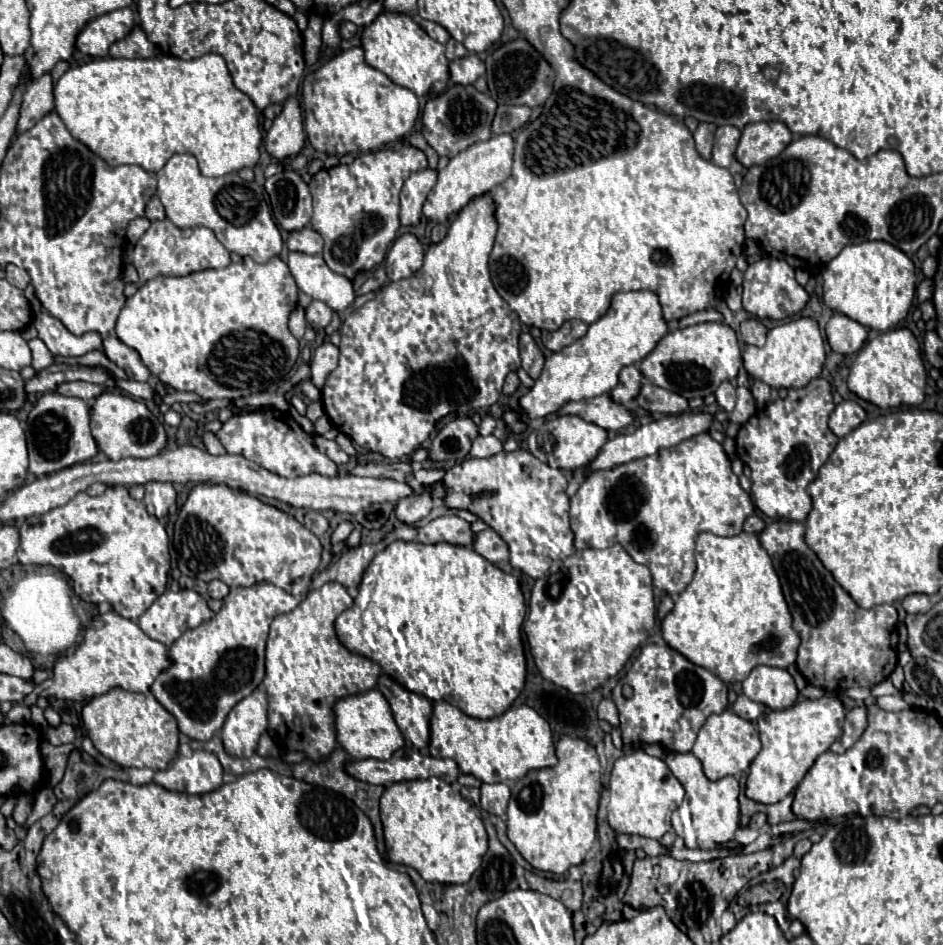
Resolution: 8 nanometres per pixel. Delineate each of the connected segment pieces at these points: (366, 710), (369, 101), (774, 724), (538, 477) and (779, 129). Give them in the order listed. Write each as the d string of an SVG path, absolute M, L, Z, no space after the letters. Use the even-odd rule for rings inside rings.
M376 688L364 694L354 694L354 696L336 700L332 706L332 712L334 712L334 724L336 724L336 740L356 760L364 760L364 758L386 760L394 754L394 750L404 746L404 738L394 722L392 710L386 698Z
M358 46L336 54L304 78L302 106L310 144L334 156L378 150L408 134L420 114L416 94L390 82L386 74L368 66Z
M822 696L818 700L800 700L786 710L766 710L758 720L762 750L752 760L746 778L746 796L760 804L776 804L784 800L800 784L814 760L824 754L842 734L844 706L838 696Z
M518 448L514 452L498 452L490 458L466 458L446 472L444 486L444 506L470 510L496 530L508 544L510 564L530 578L542 578L550 568L550 560L562 560L576 552L568 520L568 476L564 470L540 462L528 450ZM486 490L494 494L482 496Z
M752 122L742 130L742 138L736 150L736 160L746 168L762 164L778 156L792 142L792 132L784 122Z

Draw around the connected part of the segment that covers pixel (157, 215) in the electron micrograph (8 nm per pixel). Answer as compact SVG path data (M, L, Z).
M156 196L150 198L150 202L148 202L148 206L146 206L146 218L148 218L150 222L154 222L154 220L164 220L164 218L166 218L164 206L162 206L162 202L160 202Z

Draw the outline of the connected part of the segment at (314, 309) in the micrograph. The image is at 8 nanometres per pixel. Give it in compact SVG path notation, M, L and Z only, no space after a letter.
M314 300L308 308L306 308L306 322L316 330L316 328L326 328L332 320L332 310L330 306L326 306L324 302Z

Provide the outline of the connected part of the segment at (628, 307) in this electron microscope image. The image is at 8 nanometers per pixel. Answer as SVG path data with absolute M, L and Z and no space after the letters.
M650 290L618 292L612 296L608 312L588 326L588 332L570 346L546 358L544 372L534 386L520 398L528 418L546 418L556 414L570 400L594 398L610 392L618 384L618 372L626 364L638 364L658 340L668 332L658 296Z

